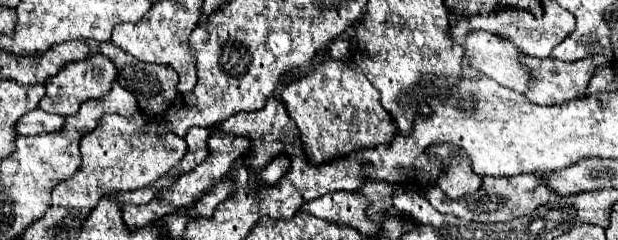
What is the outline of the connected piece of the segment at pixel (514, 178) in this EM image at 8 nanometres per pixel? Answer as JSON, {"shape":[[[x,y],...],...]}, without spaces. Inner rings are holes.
{"shape":[[[510,175],[510,177],[484,177],[480,189],[474,195],[450,199],[438,187],[426,191],[426,199],[434,205],[440,213],[450,213],[466,221],[480,221],[480,223],[498,223],[498,221],[512,221],[522,215],[530,215],[540,205],[546,205],[552,193],[544,189],[542,181],[536,175]]]}

